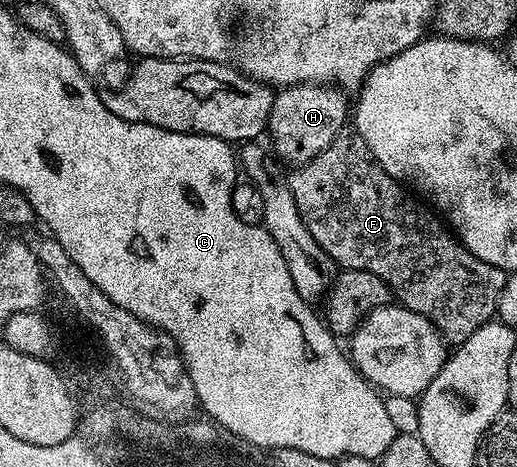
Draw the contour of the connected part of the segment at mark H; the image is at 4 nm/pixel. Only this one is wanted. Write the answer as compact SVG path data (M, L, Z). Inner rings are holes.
M303 82L300 86L285 86L276 93L273 100L273 112L267 121L266 133L271 134L270 145L275 145L274 153L278 155L284 163L291 162L292 167L304 166L313 156L317 156L338 136L340 130L344 129L346 120L349 118L349 98L348 95L339 88L328 88L318 82Z

